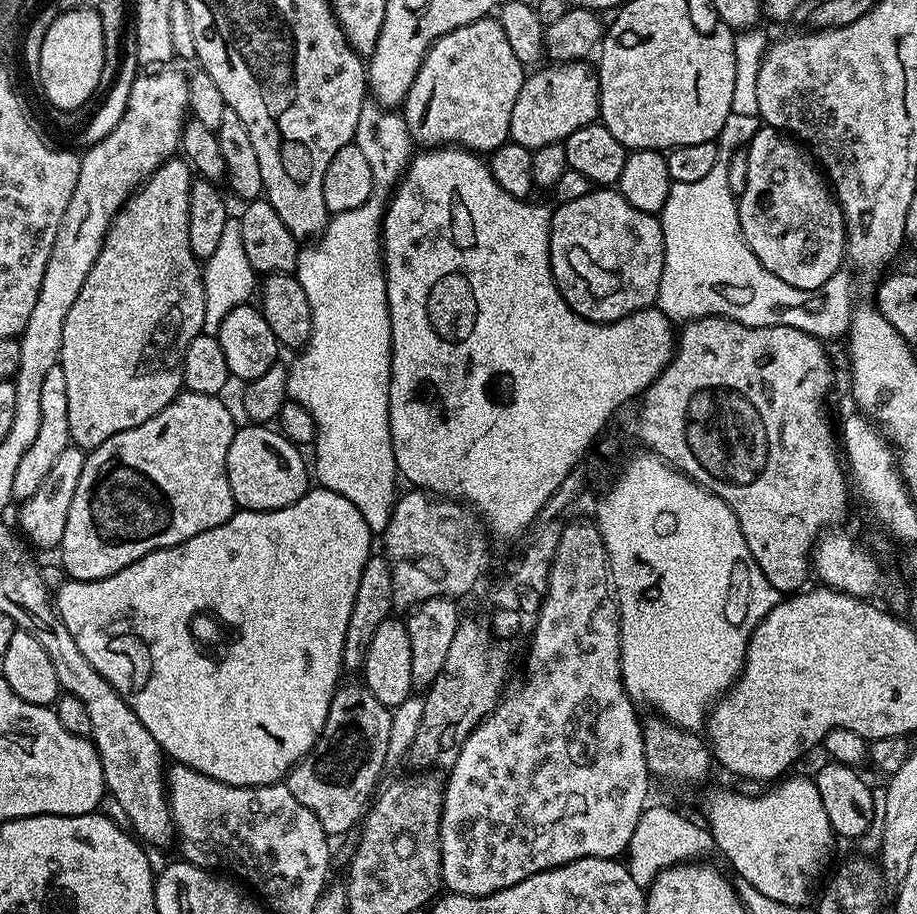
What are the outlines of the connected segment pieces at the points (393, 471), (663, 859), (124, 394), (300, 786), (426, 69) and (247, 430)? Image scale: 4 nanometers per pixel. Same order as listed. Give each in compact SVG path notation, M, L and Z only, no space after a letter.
M380 194L373 195L371 200L367 200L362 206L358 206L354 210L346 210L345 212L335 213L329 219L328 225L325 226L323 232L320 233L318 239L315 242L309 243L307 246L301 247L300 258L298 261L298 279L302 290L306 290L306 298L310 302L310 310L312 311L312 336L304 345L300 356L296 361L291 362L288 368L288 395L293 400L300 401L301 404L305 404L310 410L310 414L316 422L316 439L314 441L314 449L316 448L316 468L314 464L314 476L316 476L323 487L334 490L338 494L342 494L346 498L350 498L350 502L354 502L354 506L358 506L358 510L366 518L366 522L373 530L383 530L388 524L388 516L392 512L393 505L398 499L398 491L396 492L396 475L398 476L398 469L396 467L396 459L394 458L394 446L392 445L392 435L390 434L390 418L388 417L388 395L390 394L390 378L392 377L392 327L390 326L390 314L388 313L388 282L386 279L386 265L382 259L382 225L384 223L384 213L386 211L386 200L380 197Z
M653 806L645 807L643 814L638 818L638 824L634 826L634 834L630 834L626 863L630 870L630 878L638 882L638 886L647 889L648 885L656 879L661 868L669 868L673 864L691 861L700 858L703 852L712 852L714 845L707 827L695 824L687 820L680 812L671 812L664 808L659 812Z
M173 158L162 164L154 175L149 176L132 193L132 197L124 203L120 213L108 227L108 236L104 240L102 250L94 266L90 266L90 274L86 274L86 282L82 282L82 290L78 290L78 298L74 298L74 306L70 306L70 314L66 314L66 326L62 326L62 350L58 366L62 374L66 374L66 403L70 414L71 443L77 448L85 450L97 448L99 444L106 442L106 438L122 430L130 430L146 422L146 418L154 418L154 414L158 414L167 404L172 403L185 387L184 355L188 353L190 342L194 342L194 338L201 335L206 310L202 264L191 252L190 246L190 196L193 183L194 172L188 161L184 158Z
M363 683L346 684L337 687L315 746L286 777L290 794L318 818L322 830L332 838L352 827L355 829L361 821L381 783L380 772L385 771L386 746L390 739L390 709L378 702Z
M499 19L475 20L440 36L420 64L414 82L406 89L402 115L413 141L420 146L459 146L477 154L491 154L510 140L510 114L518 90L524 85L525 65L521 64L508 41Z
M251 422L245 425L245 428L244 425L237 427L226 454L228 481L237 505L250 512L269 512L290 506L310 488L310 468L300 457L301 449L275 427Z

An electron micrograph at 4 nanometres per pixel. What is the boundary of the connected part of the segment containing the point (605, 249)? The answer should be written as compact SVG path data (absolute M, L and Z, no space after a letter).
M608 186L592 191L596 192L584 192L581 196L566 201L557 212L551 213L548 230L548 261L552 264L552 277L556 279L556 287L559 288L565 302L582 318L595 320L597 324L610 324L613 320L621 320L622 317L637 312L639 308L651 308L657 303L660 294L660 279L664 269L664 235L659 219L655 215L635 209L620 191Z

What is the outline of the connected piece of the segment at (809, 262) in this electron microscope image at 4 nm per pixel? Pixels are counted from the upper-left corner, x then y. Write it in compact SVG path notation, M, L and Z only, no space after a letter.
M760 126L746 147L746 190L738 203L744 237L758 262L782 282L814 292L823 289L824 283L841 271L840 263L846 260L846 225L821 169L806 152L804 157L803 151L781 129Z

